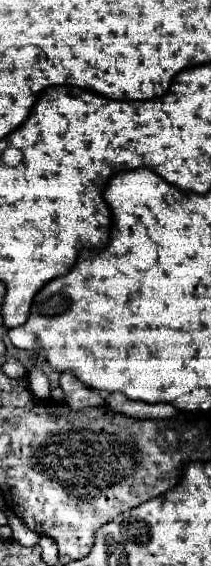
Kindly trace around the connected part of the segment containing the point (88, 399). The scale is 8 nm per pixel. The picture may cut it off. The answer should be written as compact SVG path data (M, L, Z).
M71 371L61 373L59 385L65 393L63 401L75 411L85 409L85 407L103 407L105 405L105 399L99 395L99 391L85 387Z

